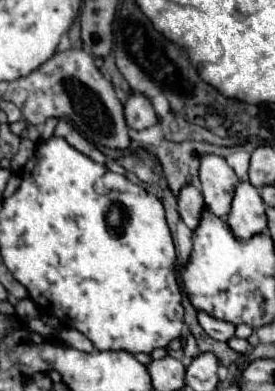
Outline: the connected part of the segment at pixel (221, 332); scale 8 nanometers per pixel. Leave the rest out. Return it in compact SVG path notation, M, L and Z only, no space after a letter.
M199 313L199 323L201 323L201 327L205 329L205 333L207 335L211 335L213 339L217 339L217 341L223 341L223 343L227 343L233 335L235 335L235 325L231 325L229 321L221 321L221 319L215 319L215 317L211 317L209 313Z

